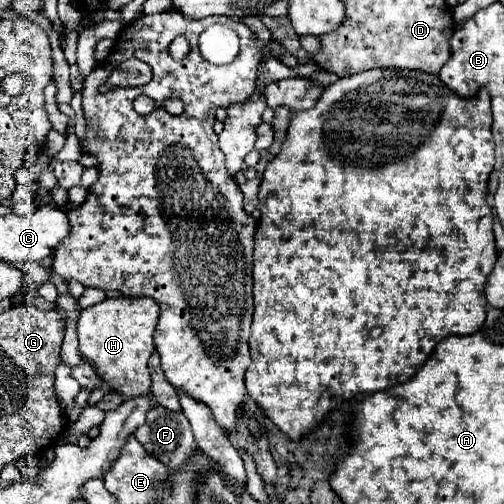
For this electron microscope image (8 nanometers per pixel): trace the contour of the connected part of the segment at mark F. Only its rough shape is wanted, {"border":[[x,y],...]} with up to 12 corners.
{"border":[[161,405],[135,439],[171,471],[195,447],[187,417]]}

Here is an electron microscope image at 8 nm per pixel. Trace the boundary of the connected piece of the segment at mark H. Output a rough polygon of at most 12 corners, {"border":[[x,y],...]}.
{"border":[[105,299],[81,311],[79,353],[127,399],[151,389],[159,305]]}

